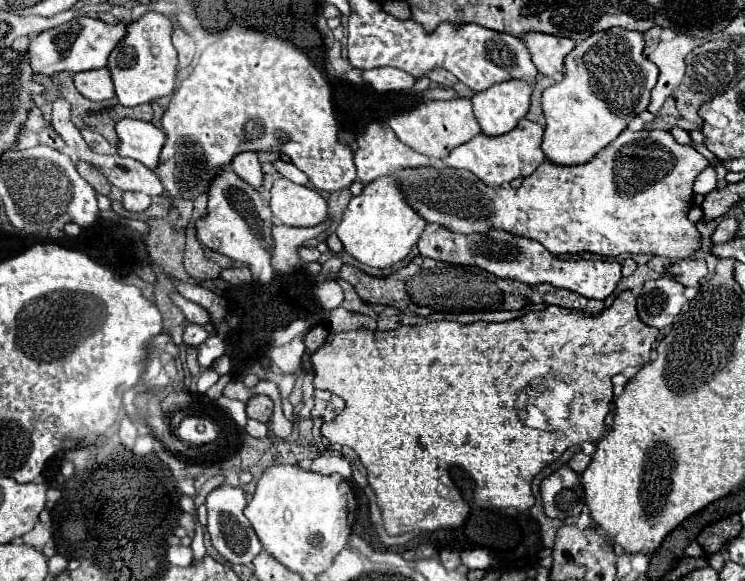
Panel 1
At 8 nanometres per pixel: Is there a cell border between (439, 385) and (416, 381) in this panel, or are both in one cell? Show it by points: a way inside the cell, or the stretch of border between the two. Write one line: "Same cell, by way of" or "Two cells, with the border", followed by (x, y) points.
Same cell, by way of (428, 385)

